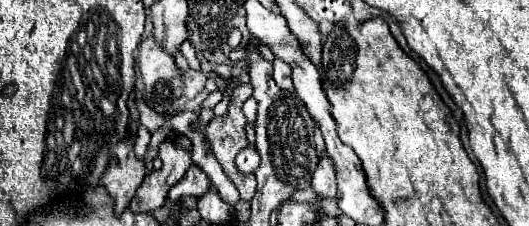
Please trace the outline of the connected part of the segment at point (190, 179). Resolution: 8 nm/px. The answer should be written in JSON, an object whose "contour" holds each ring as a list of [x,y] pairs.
{"contour":[[[192,164],[184,174],[184,178],[176,182],[168,194],[174,200],[180,200],[182,196],[202,196],[204,192],[208,192],[208,186],[210,186],[208,176],[196,164]]]}

